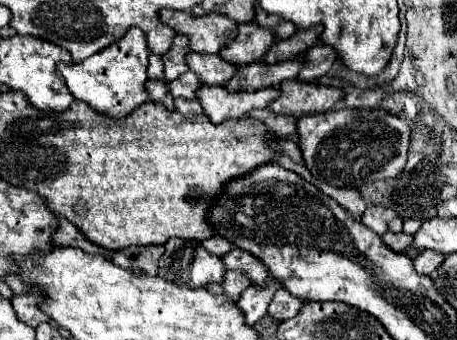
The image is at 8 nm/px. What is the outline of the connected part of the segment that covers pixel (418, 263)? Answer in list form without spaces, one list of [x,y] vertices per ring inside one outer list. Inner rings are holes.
[[[421,251],[413,263],[415,263],[415,269],[431,269],[433,267],[433,255],[441,255],[437,251]]]

